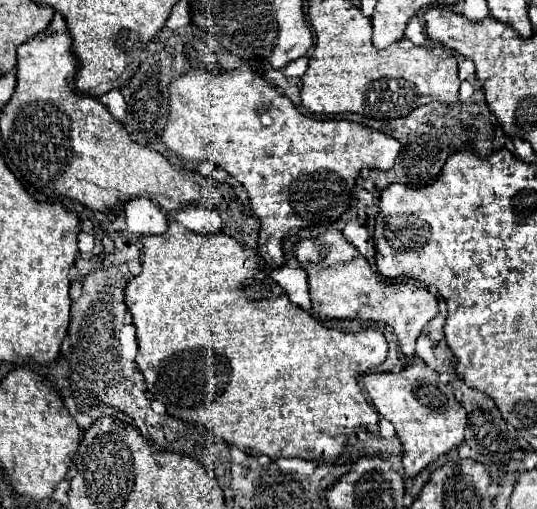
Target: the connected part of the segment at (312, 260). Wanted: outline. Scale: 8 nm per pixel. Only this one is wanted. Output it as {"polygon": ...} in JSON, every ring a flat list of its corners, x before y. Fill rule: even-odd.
{"polygon":[[329,227,317,239,307,239,295,245,295,255,301,267,309,275,309,293,313,303,313,313,321,319,361,319,379,321,389,325,405,357,415,355,415,341,425,329,425,325,437,315,437,297,427,287,417,287,413,283,379,279,371,271,367,259,345,241,343,233]]}

